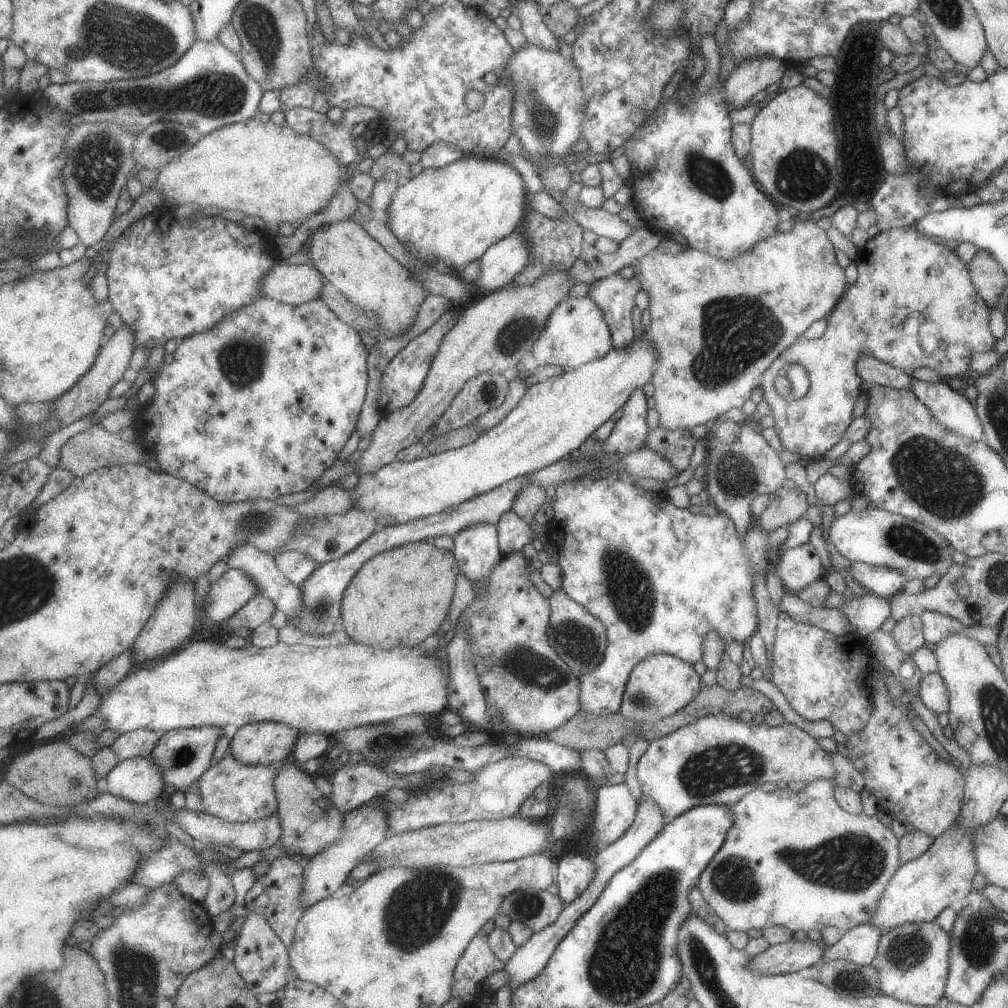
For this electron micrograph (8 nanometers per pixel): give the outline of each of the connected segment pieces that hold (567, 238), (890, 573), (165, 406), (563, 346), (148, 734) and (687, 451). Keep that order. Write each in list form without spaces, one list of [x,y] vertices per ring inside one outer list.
[[[530,208],[524,224],[526,236],[532,248],[532,264],[515,280],[516,285],[534,286],[542,276],[550,272],[570,272],[584,254],[585,228],[568,211],[560,218],[552,218]]]
[[[850,561],[847,572],[862,587],[867,588],[869,593],[888,599],[896,592],[902,591],[907,581],[898,570],[860,562]]]
[[[264,297],[250,306],[244,306],[242,310],[236,310],[214,330],[194,334],[179,343],[178,350],[174,353],[176,360],[172,364],[163,364],[158,374],[160,378],[158,377],[156,382],[156,406],[144,408],[140,416],[140,426],[152,448],[156,450],[157,462],[164,471],[192,482],[222,503],[240,503],[262,498],[276,500],[294,492],[304,492],[312,489],[314,482],[318,482],[327,470],[340,461],[338,456],[358,430],[358,423],[368,402],[371,381],[370,353],[371,350],[364,344],[360,332],[350,326],[350,323],[344,322],[323,298],[306,304],[292,305]]]
[[[588,295],[565,300],[550,316],[542,342],[536,346],[540,364],[556,364],[563,368],[577,369],[590,361],[605,357],[613,349],[612,331],[606,322],[604,310]]]
[[[148,728],[132,730],[121,735],[112,747],[122,761],[140,756],[151,756],[158,743],[162,742],[164,735],[164,732],[156,732]]]
[[[664,426],[650,430],[645,448],[662,454],[674,470],[682,472],[690,466],[696,438],[690,429],[666,430]]]

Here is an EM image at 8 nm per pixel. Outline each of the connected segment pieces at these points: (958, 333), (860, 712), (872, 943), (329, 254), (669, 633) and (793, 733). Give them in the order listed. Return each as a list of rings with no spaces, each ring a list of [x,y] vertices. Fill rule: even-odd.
[[[915,227],[899,228],[894,230],[888,230],[888,232],[879,232],[877,235],[870,237],[862,249],[858,250],[858,255],[856,256],[858,277],[855,283],[848,284],[847,289],[843,297],[838,301],[834,310],[828,314],[828,328],[826,332],[820,338],[814,340],[797,340],[792,346],[789,346],[772,364],[770,368],[764,371],[761,376],[761,386],[764,390],[764,400],[768,403],[768,406],[772,408],[772,416],[774,418],[774,428],[780,437],[780,442],[786,450],[794,452],[794,454],[800,454],[802,458],[806,460],[814,460],[814,458],[823,458],[824,454],[833,448],[835,444],[838,444],[843,437],[844,432],[846,432],[848,426],[852,420],[852,414],[854,414],[854,404],[860,395],[860,380],[861,376],[856,370],[856,360],[861,353],[870,354],[890,366],[894,366],[897,369],[903,370],[911,374],[916,368],[930,368],[939,372],[945,380],[951,378],[961,379],[964,373],[970,368],[970,360],[972,360],[972,352],[988,352],[988,350],[993,350],[996,345],[996,338],[992,336],[990,332],[989,322],[989,309],[991,308],[982,300],[980,294],[976,292],[974,282],[972,282],[972,276],[970,276],[970,262],[966,263],[962,260],[955,250],[946,246],[944,242],[935,240],[932,237],[922,236]],[[792,364],[800,364],[804,367],[804,370],[808,373],[809,379],[811,380],[811,385],[806,395],[802,398],[782,398],[776,390],[774,390],[774,382],[776,382],[776,374],[780,370],[787,370]]]
[[[781,612],[770,660],[771,681],[805,722],[828,720],[847,737],[868,726],[875,705],[870,686],[875,657],[855,630],[846,636],[834,636],[812,624],[798,624]]]
[[[862,923],[848,929],[838,942],[826,946],[826,958],[828,960],[848,961],[858,964],[858,966],[870,965],[878,956],[878,944],[882,938],[882,930],[878,930],[876,926],[869,923]]]
[[[346,219],[324,225],[312,236],[312,244],[310,254],[316,268],[358,308],[366,312],[374,310],[380,318],[380,328],[388,339],[406,334],[418,322],[418,314],[428,298],[429,290],[362,224]]]
[[[616,472],[608,474],[606,478],[592,478],[592,476],[578,478],[578,480],[574,478],[574,480],[556,488],[556,500],[552,501],[556,507],[558,524],[552,524],[550,533],[552,540],[556,540],[556,544],[560,546],[562,558],[559,563],[564,568],[565,574],[563,589],[566,589],[576,602],[579,602],[589,614],[592,614],[596,623],[606,626],[608,646],[602,662],[592,672],[580,675],[584,711],[602,716],[616,714],[621,710],[621,702],[624,700],[625,686],[629,682],[630,673],[647,657],[654,654],[672,654],[672,656],[693,665],[702,660],[702,644],[704,644],[704,636],[708,632],[718,632],[718,636],[724,640],[724,646],[728,642],[746,644],[752,633],[758,632],[758,604],[753,594],[754,574],[766,575],[770,563],[768,558],[770,558],[772,552],[779,553],[779,546],[788,538],[788,526],[790,526],[790,524],[781,526],[770,532],[754,525],[744,534],[744,540],[742,540],[734,522],[726,514],[720,512],[716,516],[693,514],[688,509],[675,506],[666,495],[660,492],[646,491],[644,488],[634,485],[635,480],[636,478],[632,478],[632,474],[626,476],[626,474],[616,474]]]
[[[725,712],[708,715],[675,730],[668,736],[649,742],[649,746],[637,763],[637,779],[645,798],[656,802],[656,806],[670,820],[694,807],[718,804],[731,806],[746,794],[760,788],[766,782],[806,782],[813,780],[835,780],[836,768],[829,754],[821,748],[816,738],[794,723],[785,721],[779,727],[762,724],[747,724],[738,716]]]

